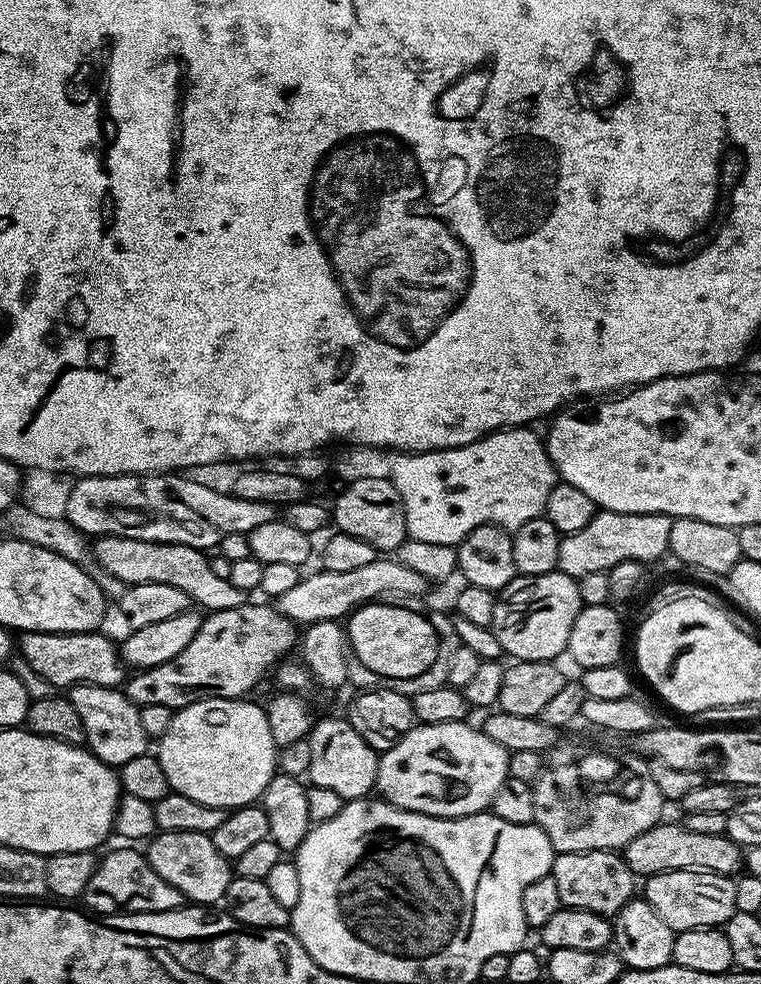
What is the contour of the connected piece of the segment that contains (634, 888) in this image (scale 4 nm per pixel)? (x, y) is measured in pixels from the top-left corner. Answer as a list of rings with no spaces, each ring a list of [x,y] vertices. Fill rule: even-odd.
[[[594,850],[593,852],[562,852],[552,862],[550,873],[554,882],[558,885],[558,898],[565,908],[577,908],[578,910],[590,910],[599,916],[615,917],[622,906],[626,906],[628,900],[633,899],[638,892],[638,878],[626,866],[623,855],[619,851]]]

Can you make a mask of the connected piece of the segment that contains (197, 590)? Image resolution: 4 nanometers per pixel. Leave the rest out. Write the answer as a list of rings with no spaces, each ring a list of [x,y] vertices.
[[[102,536],[91,545],[91,550],[98,567],[106,574],[116,576],[126,586],[142,582],[162,582],[165,586],[178,586],[178,590],[190,594],[193,605],[208,612],[234,610],[234,606],[246,603],[245,592],[238,590],[238,586],[230,586],[226,578],[214,574],[214,570],[210,570],[209,557],[194,546],[142,542],[138,538],[121,536]]]

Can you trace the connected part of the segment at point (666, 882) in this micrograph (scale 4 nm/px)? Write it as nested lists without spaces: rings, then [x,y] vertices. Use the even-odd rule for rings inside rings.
[[[674,870],[647,877],[642,884],[642,899],[650,902],[658,918],[670,926],[672,932],[699,928],[718,928],[727,924],[737,910],[734,906],[735,879],[713,872]]]

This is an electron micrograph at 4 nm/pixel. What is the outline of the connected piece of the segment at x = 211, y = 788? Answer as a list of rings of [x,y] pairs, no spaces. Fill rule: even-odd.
[[[210,698],[173,711],[170,730],[158,740],[158,757],[171,791],[186,794],[186,798],[194,798],[194,802],[225,810],[255,805],[263,797],[266,786],[278,772],[278,747],[271,737],[265,709],[250,701],[248,698]]]

